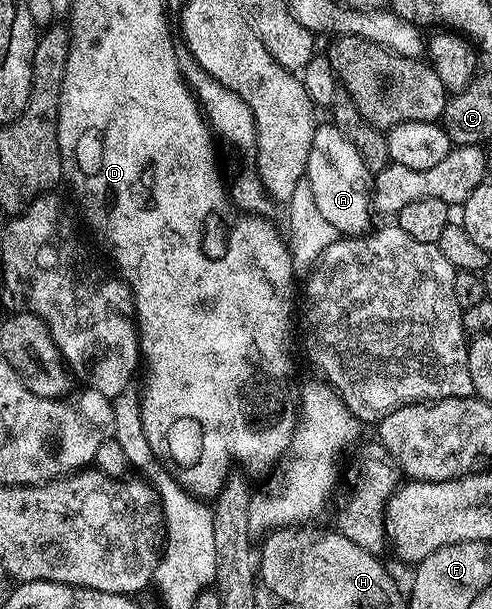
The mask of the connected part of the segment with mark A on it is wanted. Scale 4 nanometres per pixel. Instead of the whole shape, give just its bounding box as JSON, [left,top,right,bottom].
[304,121,372,237]

